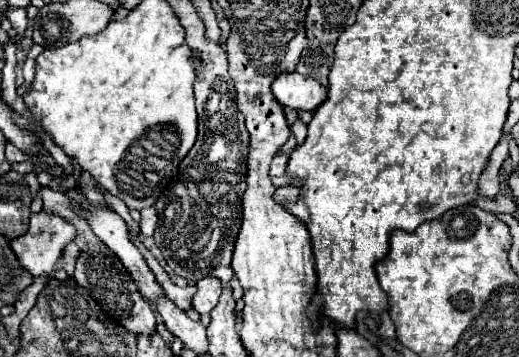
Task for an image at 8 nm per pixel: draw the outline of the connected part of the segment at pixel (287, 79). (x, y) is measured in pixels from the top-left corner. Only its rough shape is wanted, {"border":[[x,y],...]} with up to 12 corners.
{"border":[[280,74],[272,92],[282,106],[314,112],[328,96],[320,82]]}

